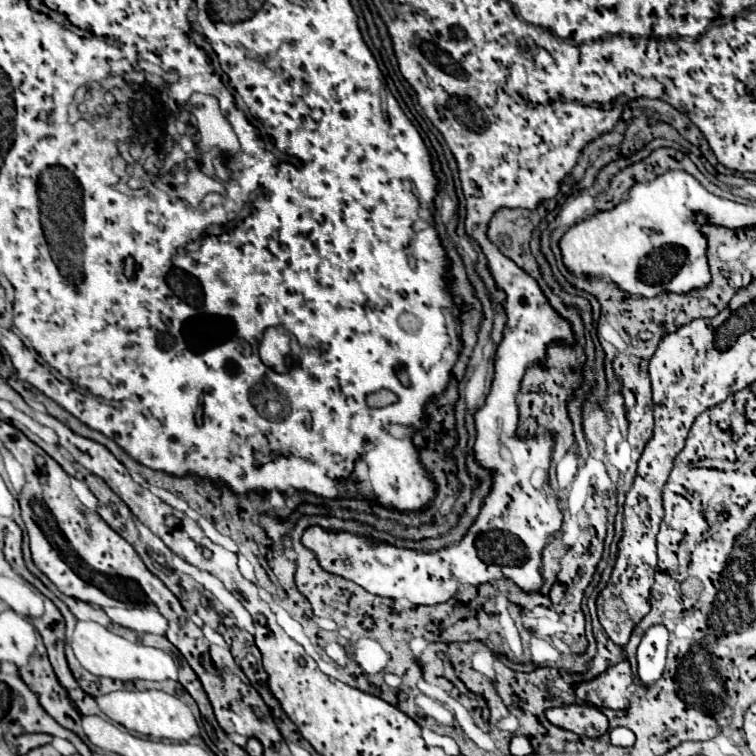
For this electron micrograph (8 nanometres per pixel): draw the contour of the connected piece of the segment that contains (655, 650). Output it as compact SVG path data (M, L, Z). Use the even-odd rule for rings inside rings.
M652 625L650 629L646 629L636 651L638 669L664 669L666 649L668 629L664 625Z

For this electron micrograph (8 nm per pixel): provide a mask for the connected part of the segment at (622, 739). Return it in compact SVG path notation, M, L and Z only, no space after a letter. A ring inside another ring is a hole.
M612 729L610 731L610 741L618 747L630 747L634 745L634 733L630 729Z

